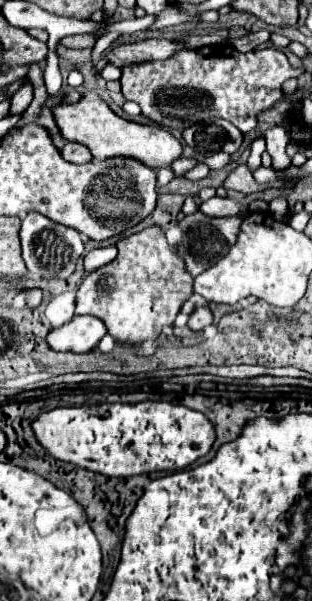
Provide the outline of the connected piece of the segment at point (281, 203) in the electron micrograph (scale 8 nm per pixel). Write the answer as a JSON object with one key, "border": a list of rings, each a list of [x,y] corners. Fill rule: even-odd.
{"border":[[[279,196],[279,198],[275,198],[269,203],[270,213],[279,221],[285,217],[288,208],[289,204],[287,204],[287,198],[283,198],[283,196]]]}

